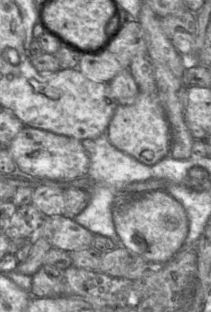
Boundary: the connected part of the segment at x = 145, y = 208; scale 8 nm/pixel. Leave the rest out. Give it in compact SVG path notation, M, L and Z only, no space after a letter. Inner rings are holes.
M154 190L146 193L141 199L131 202L123 202L123 198L125 197L123 196L114 207L113 220L120 238L120 246L137 254L146 262L153 264L153 266L163 266L182 248L188 235L188 218L182 204L167 191Z

